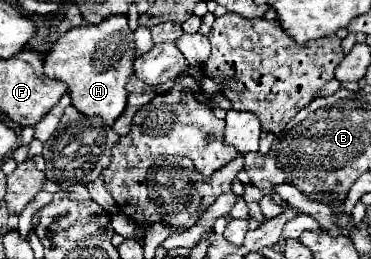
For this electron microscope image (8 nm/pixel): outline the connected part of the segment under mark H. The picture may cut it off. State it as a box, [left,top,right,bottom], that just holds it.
[44,17,134,125]

